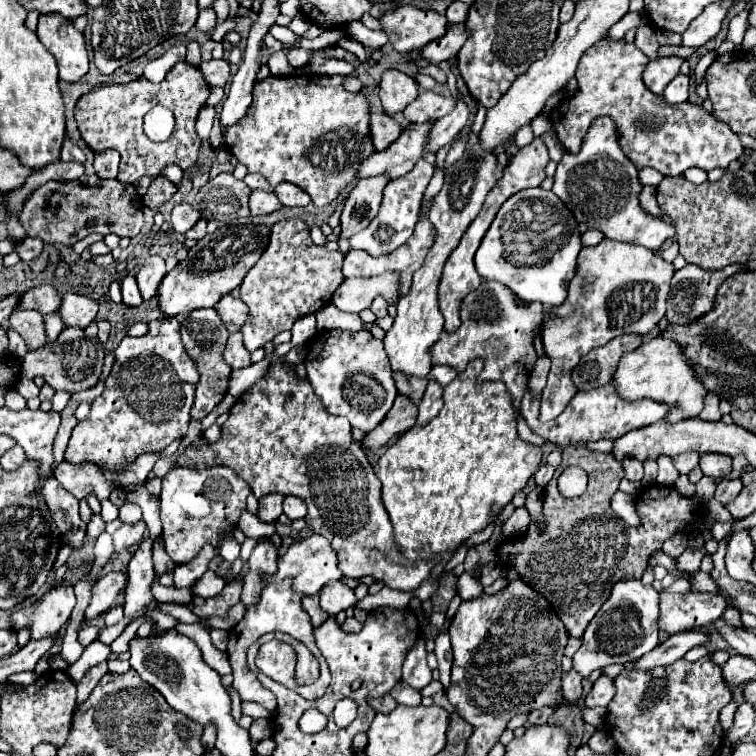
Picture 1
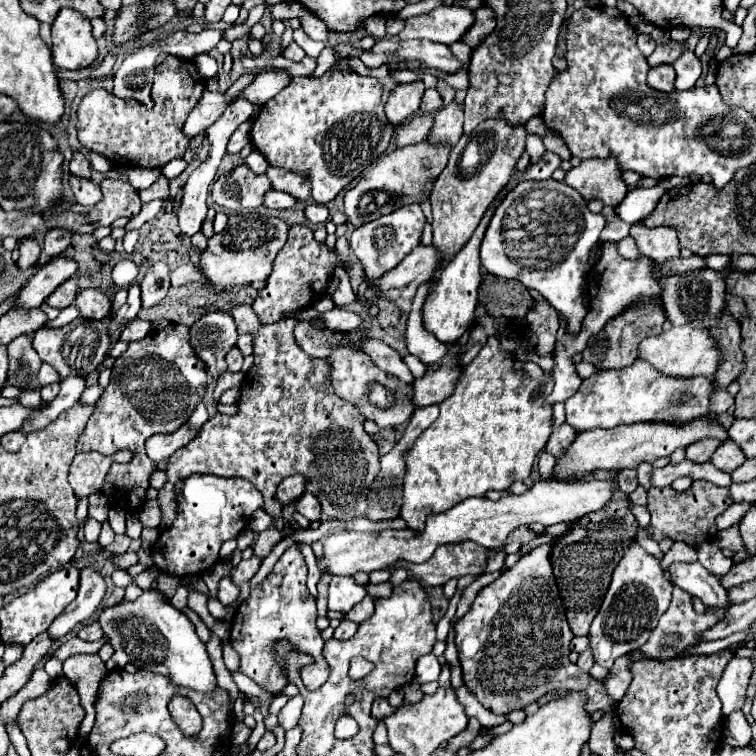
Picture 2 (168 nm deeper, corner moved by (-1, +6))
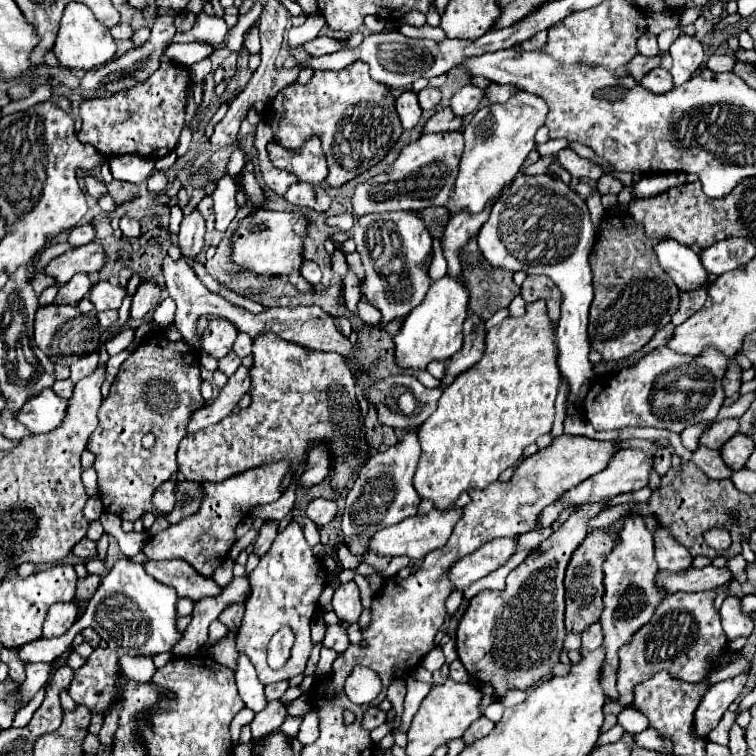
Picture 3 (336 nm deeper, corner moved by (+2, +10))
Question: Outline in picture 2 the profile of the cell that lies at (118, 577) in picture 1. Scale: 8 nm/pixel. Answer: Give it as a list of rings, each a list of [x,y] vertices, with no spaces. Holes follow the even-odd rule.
[[[84,568],[80,570],[80,590],[78,590],[78,596],[76,600],[50,624],[48,632],[52,638],[62,638],[66,636],[76,624],[88,620],[94,610],[98,608],[100,600],[104,598],[106,594],[106,582],[104,578],[94,572],[92,568]]]

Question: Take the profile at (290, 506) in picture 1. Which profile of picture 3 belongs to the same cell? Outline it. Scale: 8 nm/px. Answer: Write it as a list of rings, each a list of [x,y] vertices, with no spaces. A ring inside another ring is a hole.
[[[315,498],[307,504],[305,508],[307,516],[317,524],[317,526],[325,526],[327,522],[331,522],[337,514],[337,504],[333,500],[325,500],[325,498]]]

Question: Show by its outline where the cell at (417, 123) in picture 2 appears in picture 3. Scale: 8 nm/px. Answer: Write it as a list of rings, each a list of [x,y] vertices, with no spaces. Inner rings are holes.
[[[449,108],[445,110],[437,110],[423,126],[423,132],[453,132],[453,130],[461,130],[461,118],[453,116]]]

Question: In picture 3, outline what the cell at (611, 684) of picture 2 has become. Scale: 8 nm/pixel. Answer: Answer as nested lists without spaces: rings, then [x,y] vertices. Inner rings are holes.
[[[675,592],[661,602],[653,620],[633,636],[629,644],[619,650],[617,690],[619,704],[629,706],[633,702],[633,688],[653,676],[655,672],[669,670],[671,676],[697,682],[709,670],[709,652],[721,652],[725,648],[725,632],[721,628],[719,612],[713,608],[715,592]]]

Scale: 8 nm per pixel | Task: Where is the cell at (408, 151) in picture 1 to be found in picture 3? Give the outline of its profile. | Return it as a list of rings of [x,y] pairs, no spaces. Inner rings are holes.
[[[465,86],[461,88],[457,94],[453,94],[453,98],[449,100],[449,108],[453,110],[455,116],[465,118],[467,114],[475,112],[481,106],[481,88],[475,86]]]

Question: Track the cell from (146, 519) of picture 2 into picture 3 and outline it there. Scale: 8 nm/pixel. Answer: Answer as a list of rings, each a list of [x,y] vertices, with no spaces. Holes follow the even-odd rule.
[[[167,480],[167,482],[163,482],[163,484],[155,490],[151,502],[153,502],[153,508],[155,508],[157,512],[169,514],[169,512],[173,510],[173,504],[175,504],[173,486],[175,486],[175,482],[173,482],[173,480]]]

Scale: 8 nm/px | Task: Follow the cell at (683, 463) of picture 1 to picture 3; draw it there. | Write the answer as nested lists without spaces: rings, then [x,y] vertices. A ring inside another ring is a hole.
[[[731,418],[731,420],[721,420],[721,422],[715,422],[713,426],[709,426],[701,438],[699,438],[699,444],[701,446],[707,446],[707,448],[713,448],[713,450],[719,450],[731,436],[737,434],[737,418]]]

